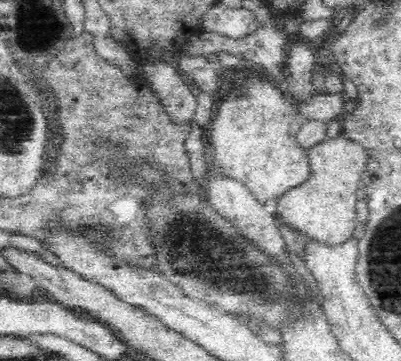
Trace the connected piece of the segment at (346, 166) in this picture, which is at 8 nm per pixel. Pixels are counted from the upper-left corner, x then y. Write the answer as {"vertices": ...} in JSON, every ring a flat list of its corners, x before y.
{"vertices":[[342,133,315,145,307,156,311,176,278,200,274,216,280,226,295,231,295,234,305,235,312,242,336,247,349,240,359,224,356,202,367,156,359,144,351,142]]}

